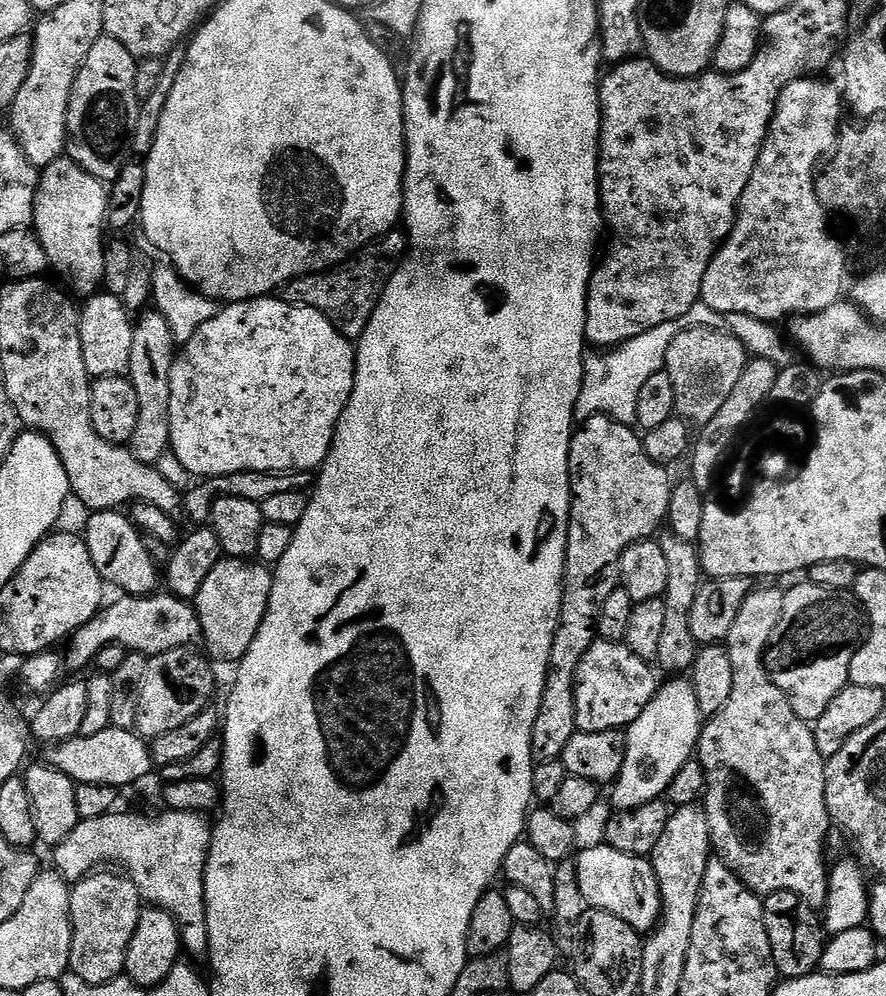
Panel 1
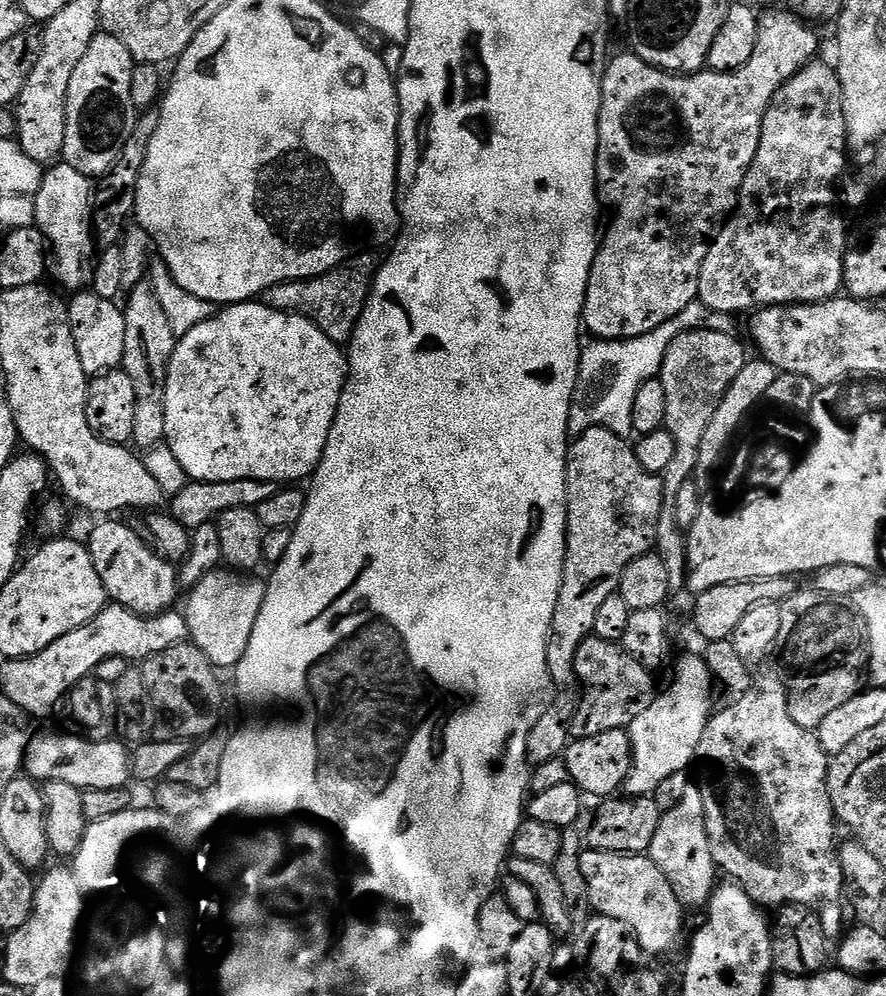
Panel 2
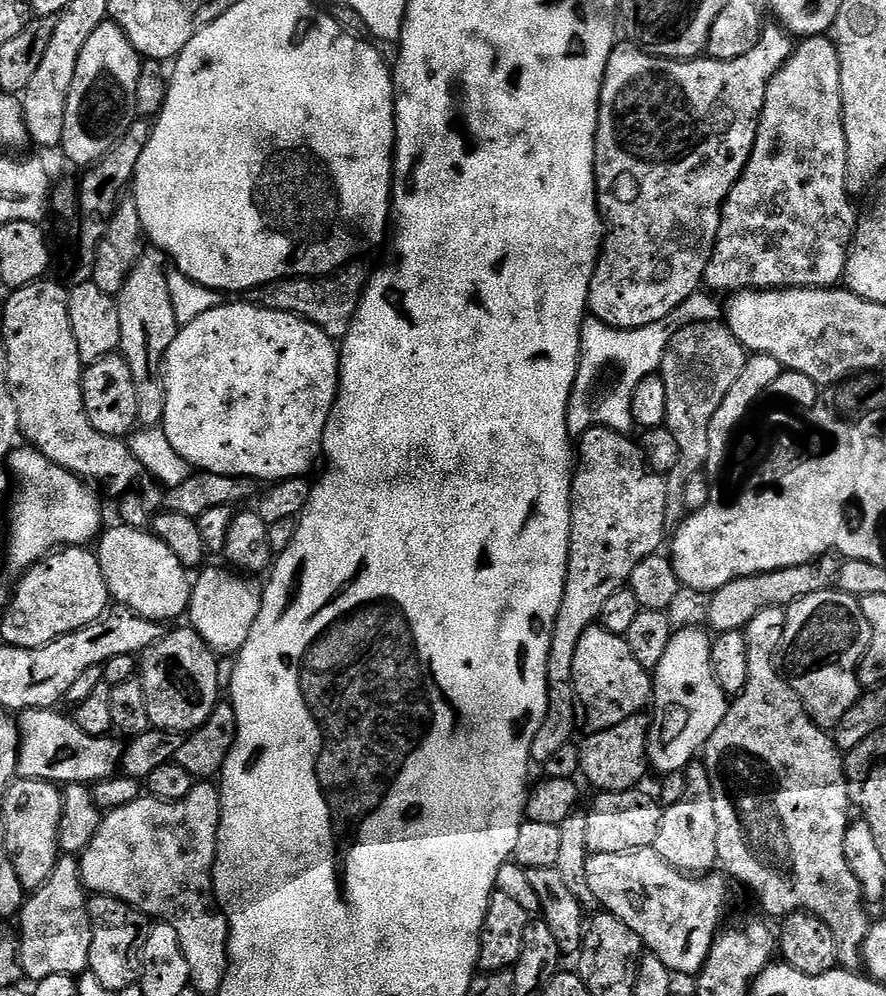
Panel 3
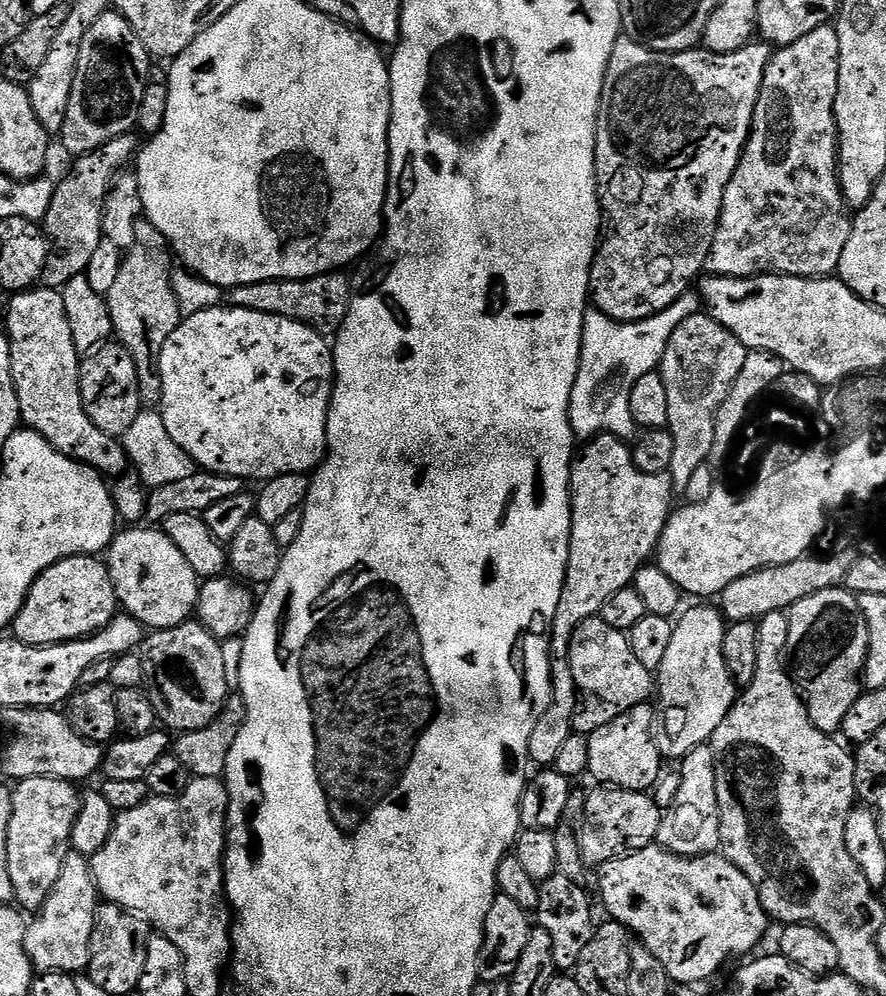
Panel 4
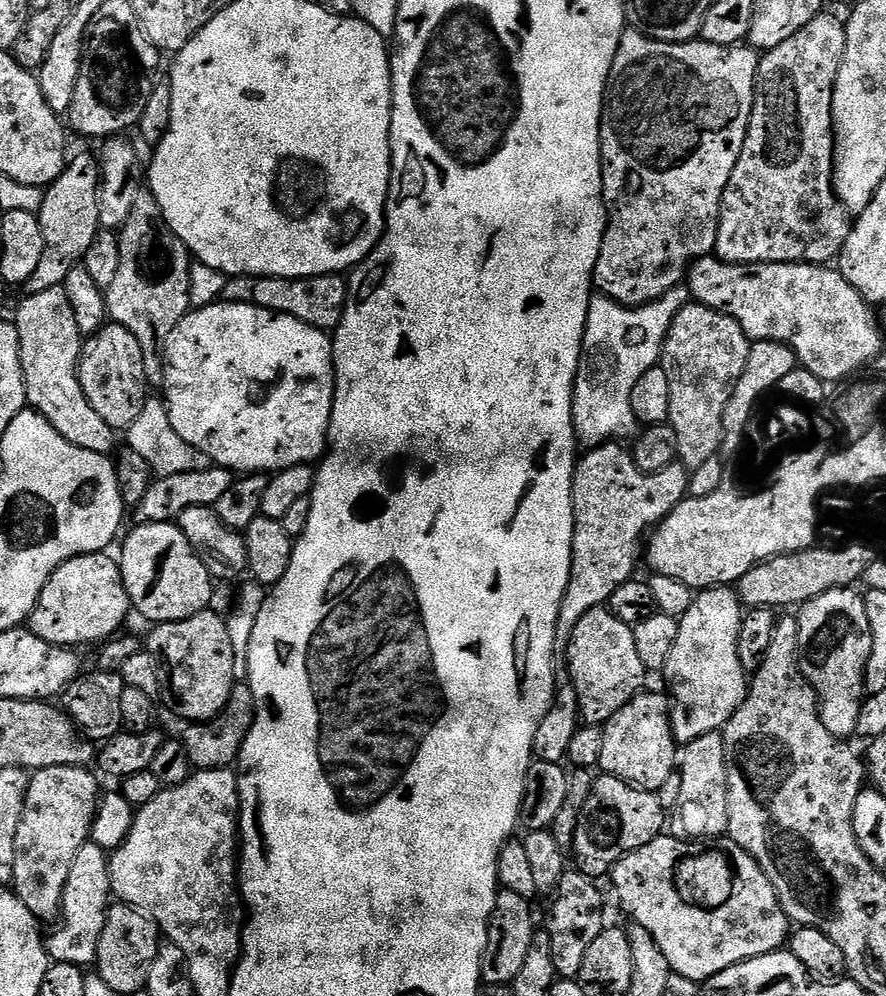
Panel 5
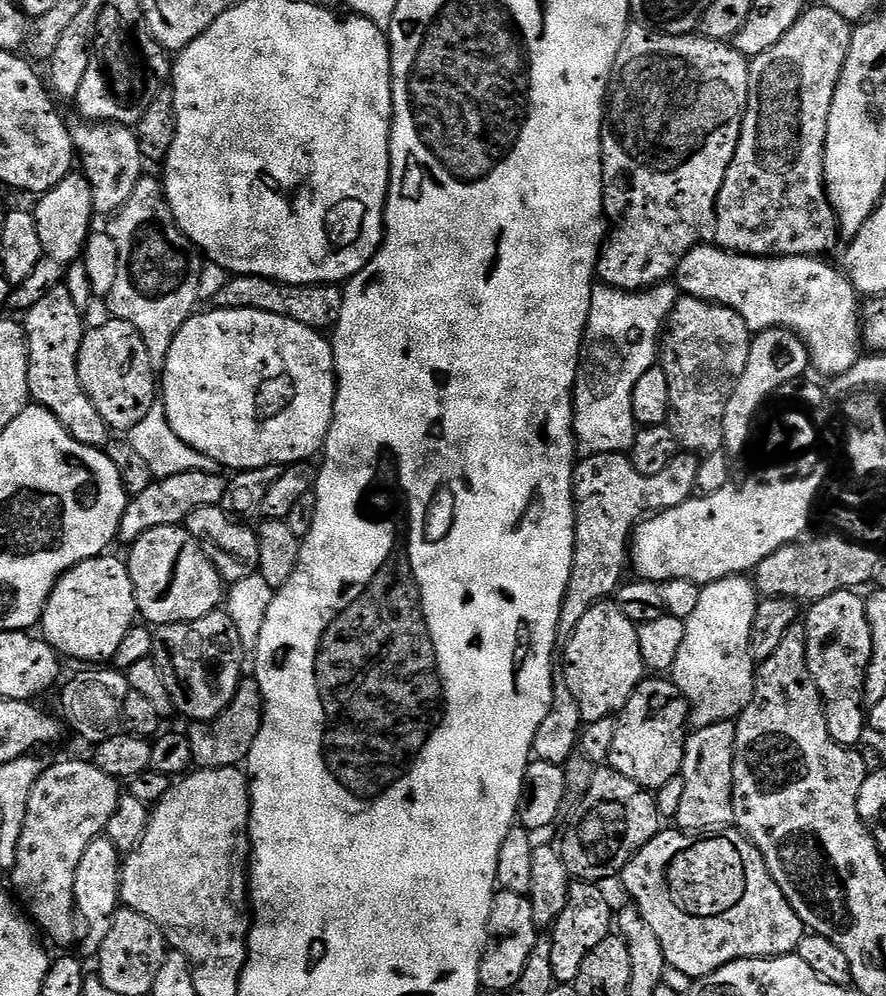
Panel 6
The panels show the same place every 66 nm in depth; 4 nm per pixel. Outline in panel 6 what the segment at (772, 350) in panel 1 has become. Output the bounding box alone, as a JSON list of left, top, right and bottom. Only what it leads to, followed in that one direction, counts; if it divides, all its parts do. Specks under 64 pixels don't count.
[572,282,682,456]

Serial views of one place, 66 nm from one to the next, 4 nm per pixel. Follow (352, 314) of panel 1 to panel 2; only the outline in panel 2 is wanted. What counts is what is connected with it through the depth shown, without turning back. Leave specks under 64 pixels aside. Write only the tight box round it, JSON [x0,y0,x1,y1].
[262,250,381,345]

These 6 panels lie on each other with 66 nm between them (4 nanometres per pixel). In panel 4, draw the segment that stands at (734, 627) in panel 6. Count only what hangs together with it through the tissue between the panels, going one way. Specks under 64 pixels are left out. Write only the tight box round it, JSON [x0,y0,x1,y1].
[658,606,738,758]

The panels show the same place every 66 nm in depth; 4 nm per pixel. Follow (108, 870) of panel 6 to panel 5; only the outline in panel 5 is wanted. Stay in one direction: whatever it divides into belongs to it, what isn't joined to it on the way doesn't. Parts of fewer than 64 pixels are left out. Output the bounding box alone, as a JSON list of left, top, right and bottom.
[50,843,112,964]

